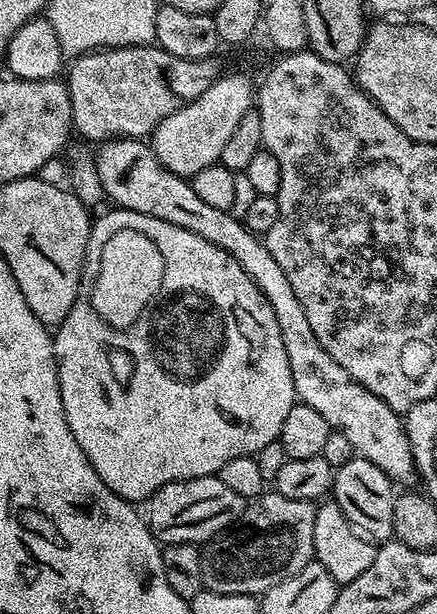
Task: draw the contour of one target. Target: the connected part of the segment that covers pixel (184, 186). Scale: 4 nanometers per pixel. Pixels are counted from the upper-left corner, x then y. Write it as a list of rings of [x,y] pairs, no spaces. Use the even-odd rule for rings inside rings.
[[[112,137],[102,142],[96,149],[99,150],[96,151],[95,157],[93,153],[93,164],[97,175],[100,176],[101,187],[104,188],[106,196],[110,200],[115,200],[114,204],[118,208],[132,209],[138,213],[149,215],[153,219],[161,219],[165,223],[185,227],[187,231],[193,231],[206,241],[231,253],[233,259],[237,259],[237,263],[241,263],[241,267],[257,283],[257,287],[263,292],[265,299],[269,299],[269,303],[273,307],[273,315],[277,315],[277,327],[281,327],[281,343],[285,343],[285,355],[289,355],[289,371],[293,371],[293,387],[296,398],[302,404],[313,407],[313,411],[319,412],[325,418],[325,423],[331,425],[332,430],[343,433],[345,439],[349,439],[349,443],[353,443],[356,454],[369,459],[369,463],[381,467],[381,471],[385,471],[385,475],[391,482],[398,483],[400,486],[403,484],[403,487],[410,486],[407,484],[413,479],[416,480],[417,470],[404,418],[396,413],[393,407],[389,407],[387,403],[377,399],[377,395],[373,395],[373,391],[369,391],[361,383],[357,383],[357,379],[353,379],[353,375],[349,375],[349,371],[345,371],[345,367],[341,367],[341,363],[337,363],[337,359],[333,359],[333,355],[329,355],[329,351],[325,351],[325,347],[321,347],[321,343],[317,343],[317,335],[313,335],[313,327],[309,327],[309,319],[305,315],[305,307],[301,307],[301,299],[297,299],[285,271],[281,271],[277,259],[273,259],[273,255],[269,255],[266,244],[256,234],[250,233],[234,212],[217,211],[217,207],[209,207],[209,203],[203,202],[194,193],[188,178],[178,177],[176,173],[159,164],[159,157],[146,140],[138,137]]]

